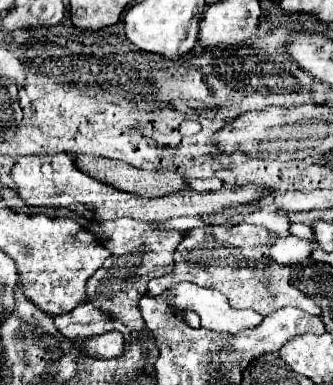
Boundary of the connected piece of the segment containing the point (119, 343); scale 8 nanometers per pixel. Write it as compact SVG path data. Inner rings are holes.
M110 331L110 333L104 333L104 335L88 339L84 347L86 347L88 353L94 353L92 357L112 359L116 355L122 355L122 351L124 351L124 337L122 337L120 331Z

